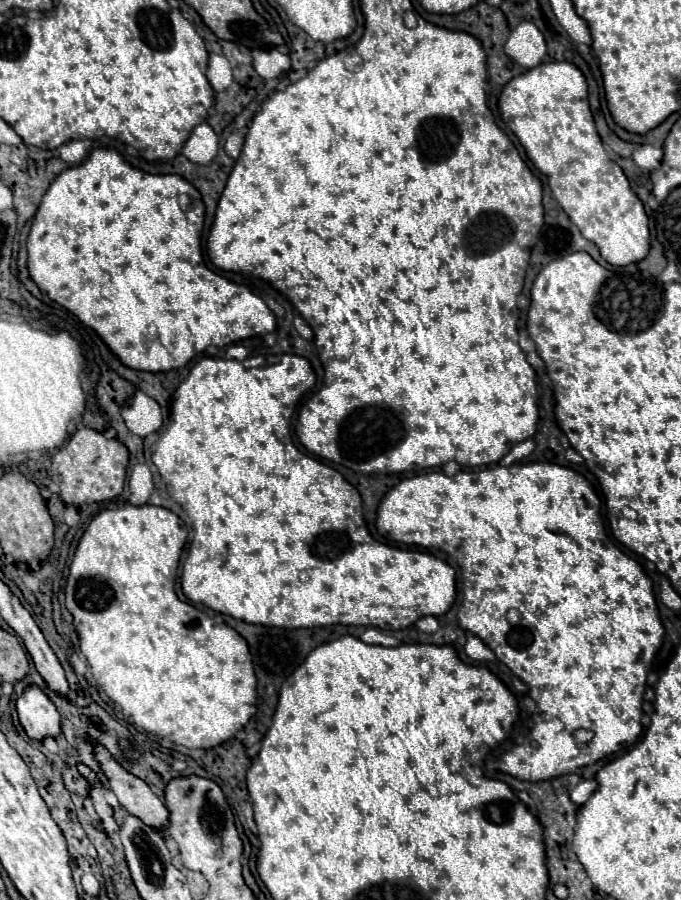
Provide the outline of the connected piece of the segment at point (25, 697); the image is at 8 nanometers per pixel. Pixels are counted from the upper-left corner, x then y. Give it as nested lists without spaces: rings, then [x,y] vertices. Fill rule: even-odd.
[[[35,684],[27,686],[23,694],[17,698],[17,712],[27,736],[33,740],[43,740],[61,732],[59,712],[55,704]]]

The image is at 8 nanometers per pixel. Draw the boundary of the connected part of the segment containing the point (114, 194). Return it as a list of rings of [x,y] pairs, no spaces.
[[[97,148],[93,150],[79,166],[63,170],[57,180],[49,186],[45,192],[39,210],[33,218],[31,232],[27,238],[27,252],[29,252],[29,274],[37,282],[37,286],[55,302],[71,310],[79,320],[93,328],[105,344],[119,356],[119,360],[135,370],[147,370],[147,372],[167,372],[185,366],[193,354],[201,354],[207,346],[227,346],[233,342],[241,342],[253,336],[275,332],[275,314],[269,310],[269,306],[263,302],[261,296],[257,296],[249,286],[237,284],[227,280],[225,276],[219,276],[213,272],[203,258],[201,252],[201,232],[205,222],[205,204],[201,200],[201,194],[195,186],[191,186],[183,176],[177,174],[147,174],[139,168],[133,168],[115,148]]]

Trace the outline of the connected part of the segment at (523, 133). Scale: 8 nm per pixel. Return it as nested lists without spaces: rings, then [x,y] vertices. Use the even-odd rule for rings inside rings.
[[[545,62],[519,76],[515,76],[501,92],[499,108],[503,120],[525,146],[531,162],[549,178],[551,194],[559,206],[567,212],[571,222],[577,224],[581,234],[595,242],[601,250],[601,256],[613,266],[627,266],[639,262],[649,254],[649,218],[645,214],[643,202],[631,190],[627,176],[621,166],[613,162],[603,148],[603,142],[597,134],[597,126],[589,108],[587,80],[581,70],[571,62]]]

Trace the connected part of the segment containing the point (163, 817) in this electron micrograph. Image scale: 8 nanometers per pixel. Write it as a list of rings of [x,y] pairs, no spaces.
[[[93,742],[93,758],[99,762],[101,770],[109,780],[109,788],[115,792],[119,804],[125,810],[139,816],[147,826],[155,826],[155,828],[167,826],[169,820],[167,806],[141,778],[127,772],[103,744]]]

